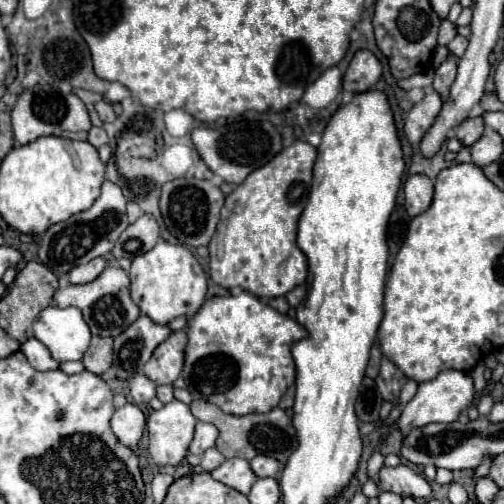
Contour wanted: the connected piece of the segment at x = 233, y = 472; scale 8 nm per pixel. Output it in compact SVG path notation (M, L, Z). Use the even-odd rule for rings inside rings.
M227 458L219 468L215 468L211 472L211 476L215 480L239 490L241 494L249 494L253 482L257 480L257 476L249 468L249 462L243 458Z

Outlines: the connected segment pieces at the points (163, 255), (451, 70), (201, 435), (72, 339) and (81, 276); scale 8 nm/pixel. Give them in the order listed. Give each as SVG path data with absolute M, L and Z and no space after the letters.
M165 240L133 258L129 278L133 302L157 324L169 324L177 316L193 316L207 296L207 278L197 258L185 246Z
M449 54L445 58L445 62L439 64L437 72L435 72L435 80L433 80L433 88L441 94L443 100L447 100L449 94L449 86L455 80L455 72L457 72L457 58L453 54Z
M197 422L195 426L195 438L189 446L191 454L203 454L207 448L215 446L215 440L219 438L219 430L213 424L207 422Z
M47 306L33 324L35 338L43 342L55 360L83 360L91 342L91 330L79 308Z
M95 258L83 266L75 266L71 272L69 272L69 282L71 284L87 284L91 280L95 280L107 266L107 260L105 258Z

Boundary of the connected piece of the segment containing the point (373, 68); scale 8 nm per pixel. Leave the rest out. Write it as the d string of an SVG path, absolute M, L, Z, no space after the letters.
M357 50L343 76L343 88L353 94L365 92L375 86L381 72L383 72L383 66L371 50Z

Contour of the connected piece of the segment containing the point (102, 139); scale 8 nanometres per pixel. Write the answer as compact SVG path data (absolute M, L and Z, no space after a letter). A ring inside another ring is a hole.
M91 128L91 132L89 132L89 142L95 146L95 148L101 148L103 144L107 144L109 142L109 138L107 138L107 132L103 130L103 128Z

